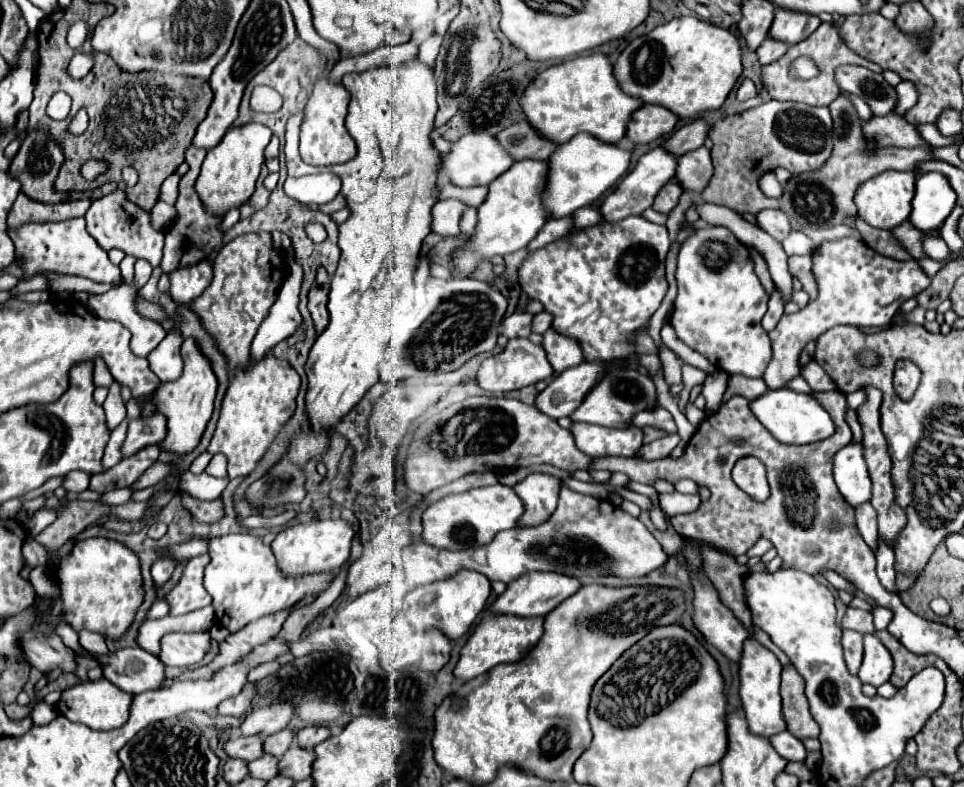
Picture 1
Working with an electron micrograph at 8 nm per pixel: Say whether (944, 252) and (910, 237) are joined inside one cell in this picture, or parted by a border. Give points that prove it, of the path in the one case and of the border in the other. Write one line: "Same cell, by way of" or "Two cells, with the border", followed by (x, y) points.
Two cells, with the border (926, 235), (921, 239), (921, 243), (923, 244), (923, 249), (927, 253), (928, 257)

